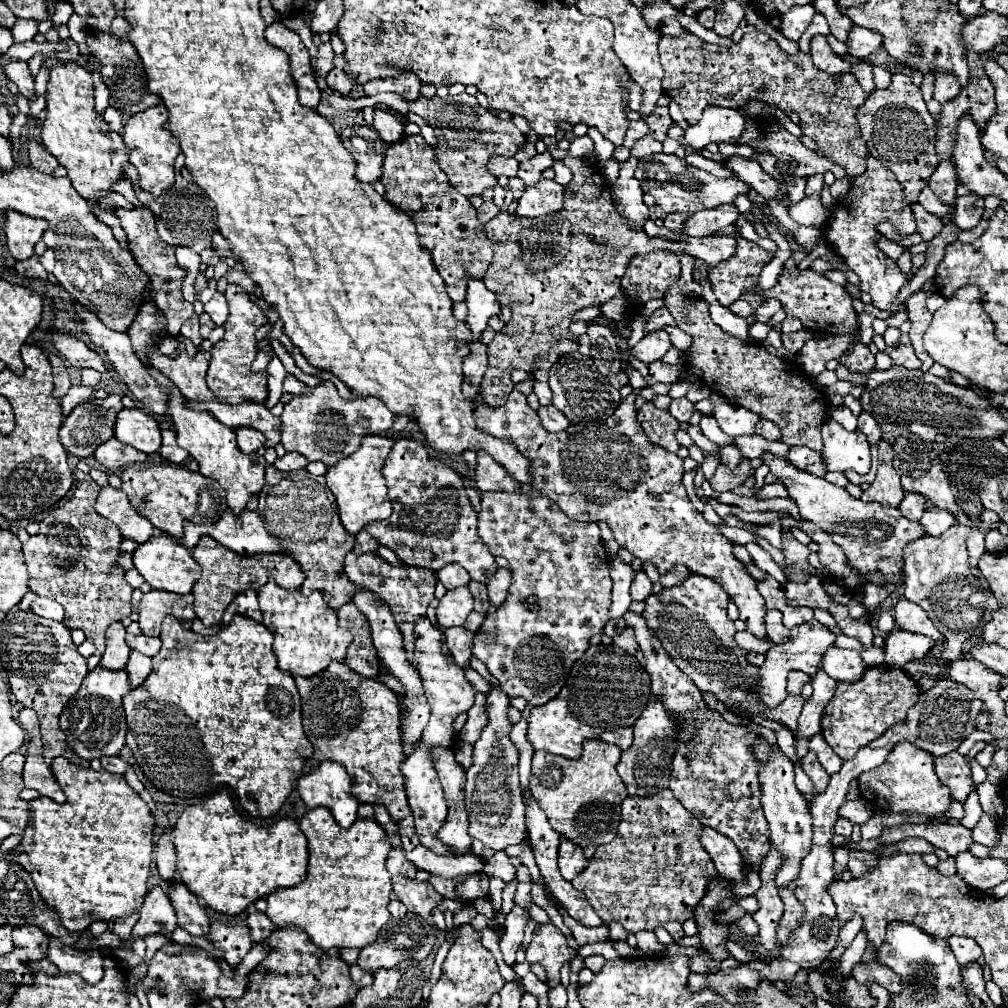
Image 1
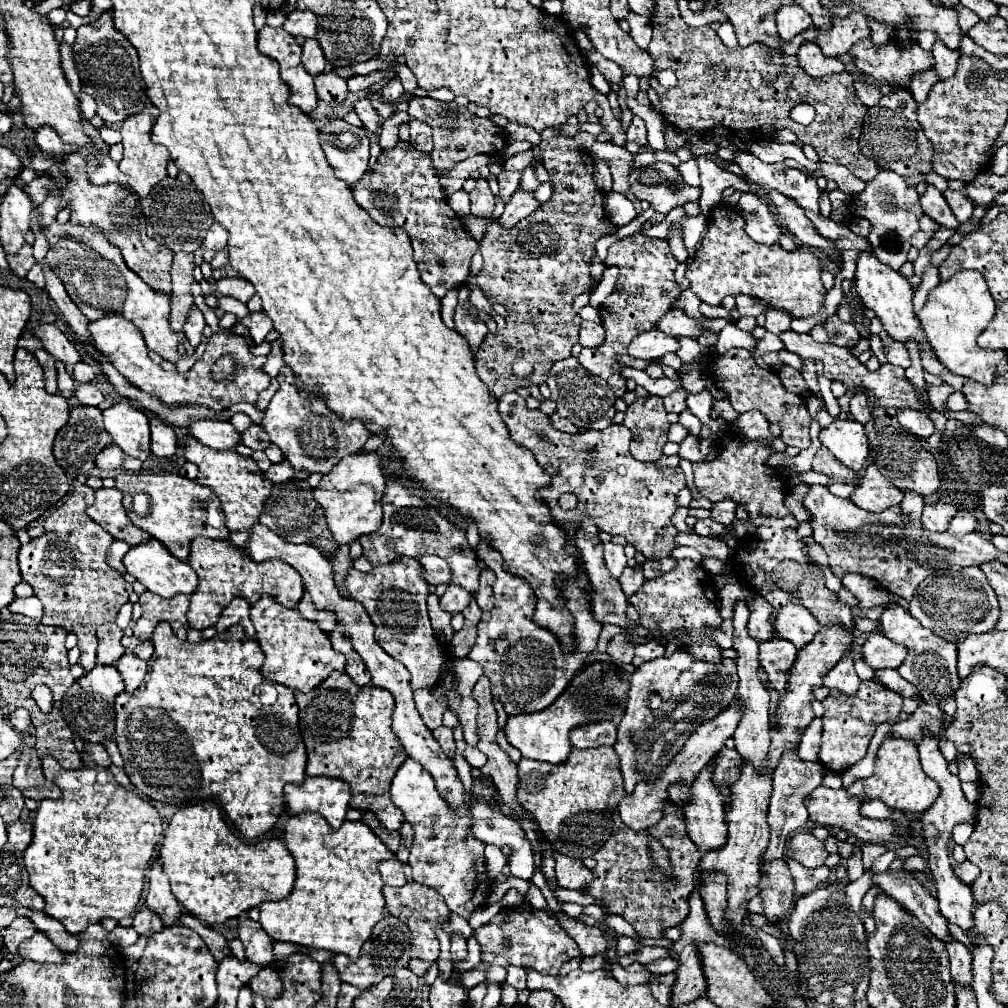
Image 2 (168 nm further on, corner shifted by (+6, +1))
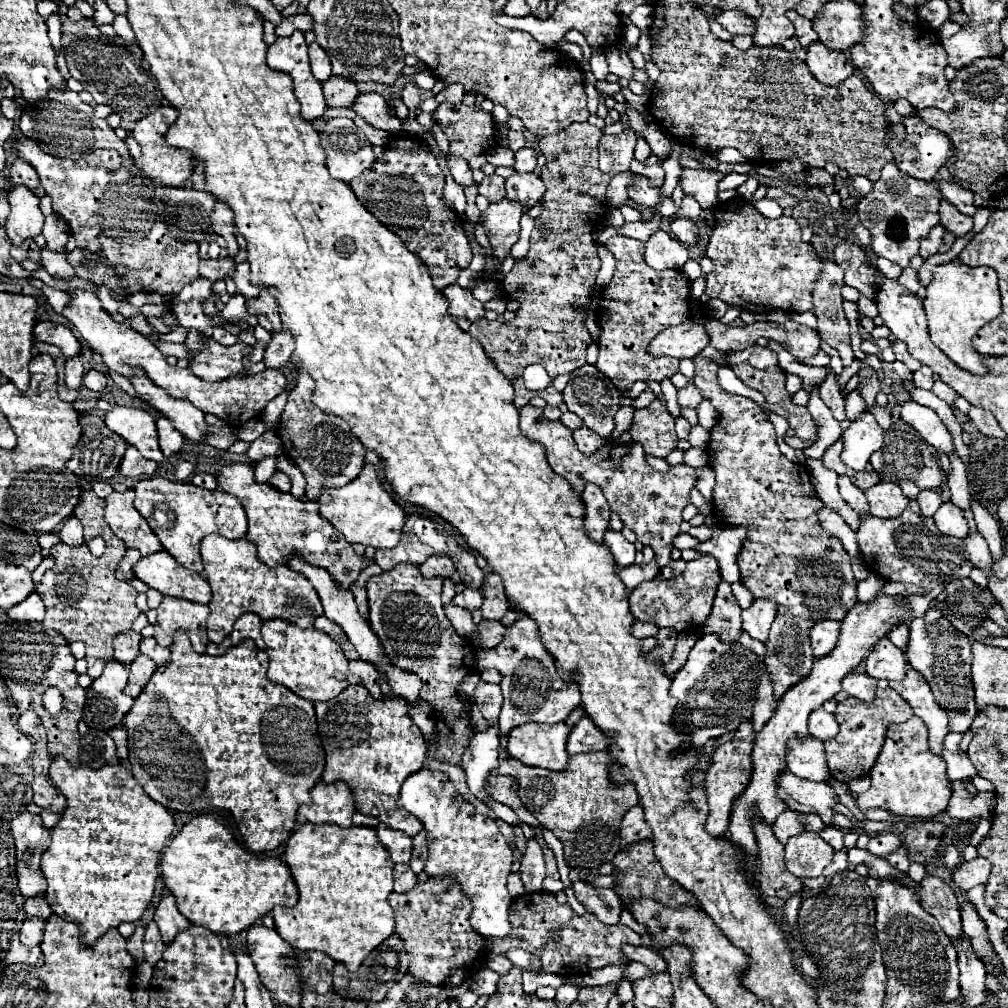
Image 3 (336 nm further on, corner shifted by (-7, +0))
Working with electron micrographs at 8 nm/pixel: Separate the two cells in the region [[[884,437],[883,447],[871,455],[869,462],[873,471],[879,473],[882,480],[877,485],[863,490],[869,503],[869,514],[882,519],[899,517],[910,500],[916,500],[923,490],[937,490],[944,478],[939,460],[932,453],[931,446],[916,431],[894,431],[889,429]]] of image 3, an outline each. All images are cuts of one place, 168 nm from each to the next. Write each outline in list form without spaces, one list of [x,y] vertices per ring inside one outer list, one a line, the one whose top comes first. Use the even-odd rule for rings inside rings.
[[[889,429],[885,432],[883,447],[874,452],[869,459],[873,471],[877,471],[883,481],[896,483],[910,500],[916,500],[920,491],[937,490],[942,483],[944,474],[940,469],[939,460],[932,453],[931,446],[927,445],[916,431]]]
[[[880,480],[877,485],[863,492],[869,503],[869,514],[882,519],[899,517],[910,502],[896,483],[888,481]]]

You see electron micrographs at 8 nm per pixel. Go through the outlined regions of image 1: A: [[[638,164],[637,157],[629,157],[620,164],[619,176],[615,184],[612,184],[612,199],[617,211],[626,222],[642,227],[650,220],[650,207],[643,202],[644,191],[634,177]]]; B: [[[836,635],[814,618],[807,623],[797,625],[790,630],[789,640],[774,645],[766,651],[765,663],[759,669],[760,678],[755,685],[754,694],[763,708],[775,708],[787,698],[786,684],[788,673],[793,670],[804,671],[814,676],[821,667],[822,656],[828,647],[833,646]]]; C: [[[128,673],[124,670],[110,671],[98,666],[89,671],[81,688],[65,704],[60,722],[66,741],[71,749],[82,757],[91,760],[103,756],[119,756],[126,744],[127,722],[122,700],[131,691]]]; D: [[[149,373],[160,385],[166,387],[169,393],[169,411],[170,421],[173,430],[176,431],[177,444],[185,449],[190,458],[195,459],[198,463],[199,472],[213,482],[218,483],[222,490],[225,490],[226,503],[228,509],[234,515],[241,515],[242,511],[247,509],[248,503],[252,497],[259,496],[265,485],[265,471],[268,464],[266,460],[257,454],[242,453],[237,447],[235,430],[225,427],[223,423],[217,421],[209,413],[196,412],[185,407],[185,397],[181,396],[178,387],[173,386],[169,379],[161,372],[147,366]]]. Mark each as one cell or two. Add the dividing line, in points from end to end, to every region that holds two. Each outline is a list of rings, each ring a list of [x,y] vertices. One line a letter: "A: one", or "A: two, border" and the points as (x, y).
A: one
B: one
C: one
D: one

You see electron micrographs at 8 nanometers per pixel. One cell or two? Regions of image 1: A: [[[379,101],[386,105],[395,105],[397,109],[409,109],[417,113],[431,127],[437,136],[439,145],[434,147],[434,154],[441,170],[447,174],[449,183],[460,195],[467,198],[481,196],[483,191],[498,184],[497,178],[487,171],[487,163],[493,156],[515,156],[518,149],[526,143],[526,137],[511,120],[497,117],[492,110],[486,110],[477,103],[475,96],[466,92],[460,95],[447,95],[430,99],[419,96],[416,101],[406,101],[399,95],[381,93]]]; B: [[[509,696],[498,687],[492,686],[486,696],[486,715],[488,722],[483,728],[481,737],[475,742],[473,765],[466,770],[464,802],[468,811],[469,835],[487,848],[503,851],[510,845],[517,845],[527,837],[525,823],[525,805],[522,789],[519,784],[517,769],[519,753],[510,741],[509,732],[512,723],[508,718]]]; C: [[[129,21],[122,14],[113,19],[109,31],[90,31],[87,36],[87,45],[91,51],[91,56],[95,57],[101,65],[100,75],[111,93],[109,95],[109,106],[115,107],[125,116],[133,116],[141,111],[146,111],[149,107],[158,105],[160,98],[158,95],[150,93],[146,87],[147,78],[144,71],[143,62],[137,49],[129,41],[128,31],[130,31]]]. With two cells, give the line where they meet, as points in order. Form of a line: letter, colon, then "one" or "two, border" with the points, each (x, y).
A: one
B: one
C: one

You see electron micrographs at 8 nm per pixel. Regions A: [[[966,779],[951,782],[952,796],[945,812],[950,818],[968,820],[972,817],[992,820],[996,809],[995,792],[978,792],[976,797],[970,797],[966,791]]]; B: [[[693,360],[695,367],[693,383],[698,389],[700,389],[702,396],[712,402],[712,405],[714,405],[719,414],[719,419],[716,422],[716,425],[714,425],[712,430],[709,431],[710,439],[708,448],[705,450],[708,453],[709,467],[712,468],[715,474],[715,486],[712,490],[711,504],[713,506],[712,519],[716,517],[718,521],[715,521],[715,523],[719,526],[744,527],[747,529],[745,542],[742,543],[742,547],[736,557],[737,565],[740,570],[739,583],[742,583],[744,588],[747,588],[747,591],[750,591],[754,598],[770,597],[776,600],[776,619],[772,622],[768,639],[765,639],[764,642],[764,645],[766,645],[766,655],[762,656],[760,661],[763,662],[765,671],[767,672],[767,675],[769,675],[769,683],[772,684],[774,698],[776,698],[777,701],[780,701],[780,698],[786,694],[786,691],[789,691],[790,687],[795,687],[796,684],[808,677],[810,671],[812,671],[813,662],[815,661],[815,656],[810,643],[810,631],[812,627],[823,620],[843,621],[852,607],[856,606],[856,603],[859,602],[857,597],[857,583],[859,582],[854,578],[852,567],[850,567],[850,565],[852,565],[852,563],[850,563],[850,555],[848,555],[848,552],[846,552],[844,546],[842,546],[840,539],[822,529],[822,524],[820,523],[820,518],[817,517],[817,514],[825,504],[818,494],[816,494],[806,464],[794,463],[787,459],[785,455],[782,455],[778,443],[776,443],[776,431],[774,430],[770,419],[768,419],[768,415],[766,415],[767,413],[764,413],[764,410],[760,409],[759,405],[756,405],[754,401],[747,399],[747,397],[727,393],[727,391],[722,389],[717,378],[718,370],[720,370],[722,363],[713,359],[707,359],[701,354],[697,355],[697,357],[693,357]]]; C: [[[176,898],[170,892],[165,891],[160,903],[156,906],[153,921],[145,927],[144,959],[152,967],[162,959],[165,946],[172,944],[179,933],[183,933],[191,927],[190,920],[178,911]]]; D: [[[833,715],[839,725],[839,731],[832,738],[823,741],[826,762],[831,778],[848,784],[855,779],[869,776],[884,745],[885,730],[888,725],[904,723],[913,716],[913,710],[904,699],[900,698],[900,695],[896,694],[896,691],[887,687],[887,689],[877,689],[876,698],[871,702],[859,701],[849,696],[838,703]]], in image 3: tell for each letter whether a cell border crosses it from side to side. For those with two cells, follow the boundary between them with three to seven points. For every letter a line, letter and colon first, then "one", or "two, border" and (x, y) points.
A: one
B: one
C: two, border (153, 921), (156, 923), (164, 946)
D: one

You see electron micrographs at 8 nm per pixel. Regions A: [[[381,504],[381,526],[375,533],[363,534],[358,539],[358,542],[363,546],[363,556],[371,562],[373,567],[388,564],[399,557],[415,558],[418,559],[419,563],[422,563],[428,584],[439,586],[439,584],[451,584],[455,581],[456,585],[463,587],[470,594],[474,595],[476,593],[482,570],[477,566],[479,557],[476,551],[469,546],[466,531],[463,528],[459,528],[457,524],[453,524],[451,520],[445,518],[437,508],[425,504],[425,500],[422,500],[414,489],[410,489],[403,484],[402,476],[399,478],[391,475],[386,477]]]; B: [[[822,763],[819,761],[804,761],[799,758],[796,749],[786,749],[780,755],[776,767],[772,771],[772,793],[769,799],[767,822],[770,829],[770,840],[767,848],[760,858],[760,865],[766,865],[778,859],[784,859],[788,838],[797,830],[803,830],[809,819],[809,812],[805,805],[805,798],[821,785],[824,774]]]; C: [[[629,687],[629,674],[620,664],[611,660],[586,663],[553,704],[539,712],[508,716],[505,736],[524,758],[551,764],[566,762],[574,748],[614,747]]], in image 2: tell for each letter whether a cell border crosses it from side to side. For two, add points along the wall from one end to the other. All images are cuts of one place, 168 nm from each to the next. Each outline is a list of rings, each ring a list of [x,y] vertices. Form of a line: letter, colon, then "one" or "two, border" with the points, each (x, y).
A: two, border (418, 559), (426, 554), (438, 555), (446, 562), (454, 580)
B: one
C: two, border (617, 725), (610, 720), (578, 725), (569, 734), (570, 742), (574, 747)

